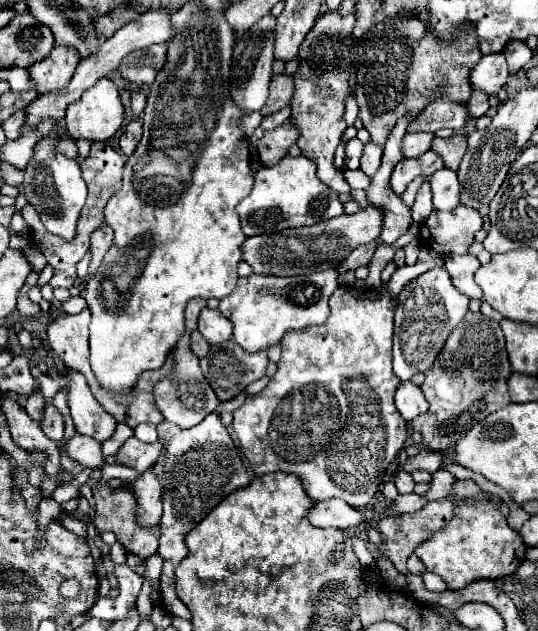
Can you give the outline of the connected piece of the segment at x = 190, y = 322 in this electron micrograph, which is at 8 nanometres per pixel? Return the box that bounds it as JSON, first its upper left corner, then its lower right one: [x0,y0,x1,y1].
[185,299,205,331]

